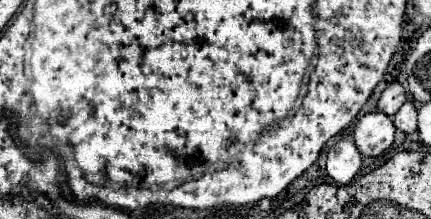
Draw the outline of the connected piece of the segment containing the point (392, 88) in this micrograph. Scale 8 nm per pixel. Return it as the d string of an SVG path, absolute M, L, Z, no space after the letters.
M394 82L394 84L388 84L388 88L382 92L378 100L378 110L388 116L394 116L404 102L406 102L406 90L402 88L402 84Z

